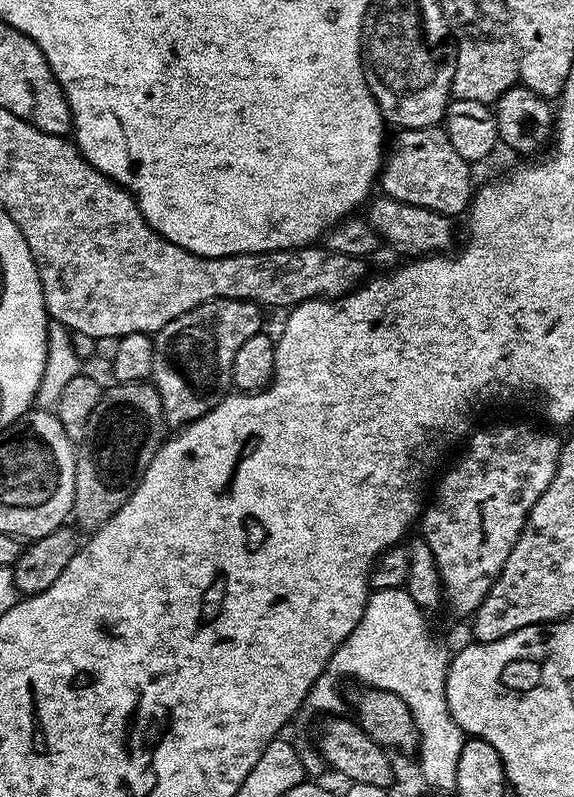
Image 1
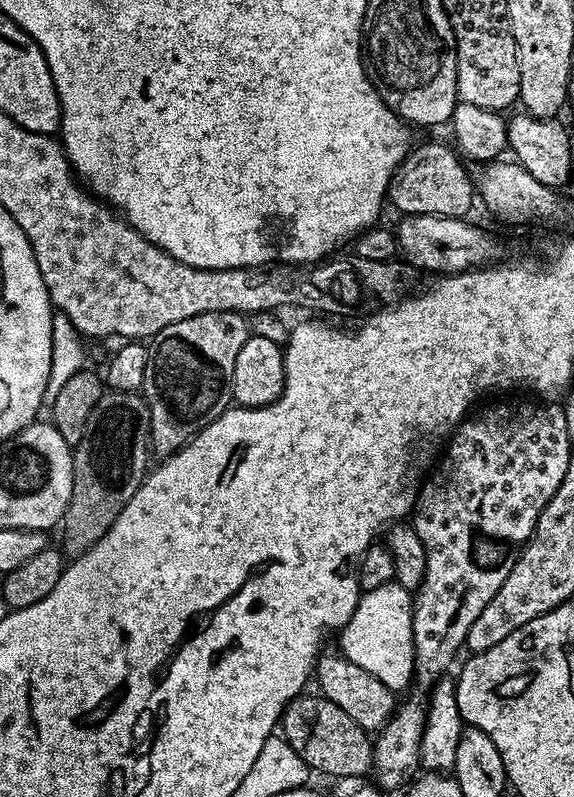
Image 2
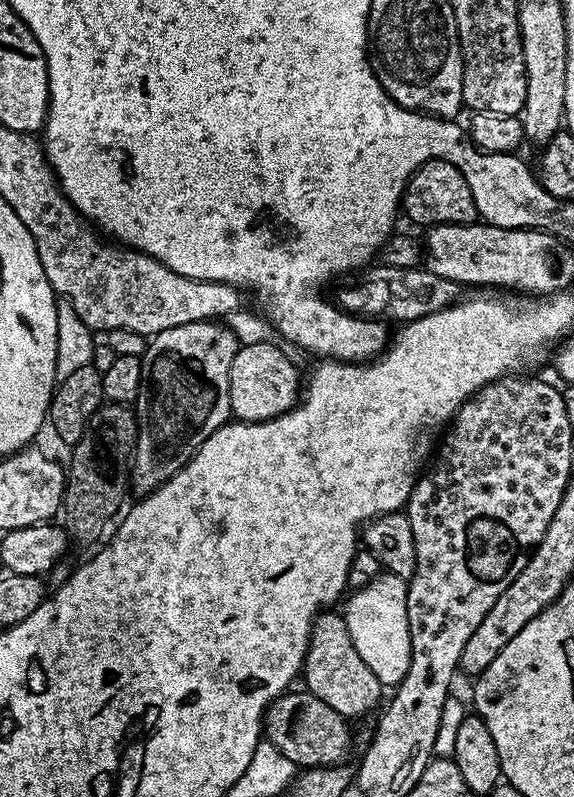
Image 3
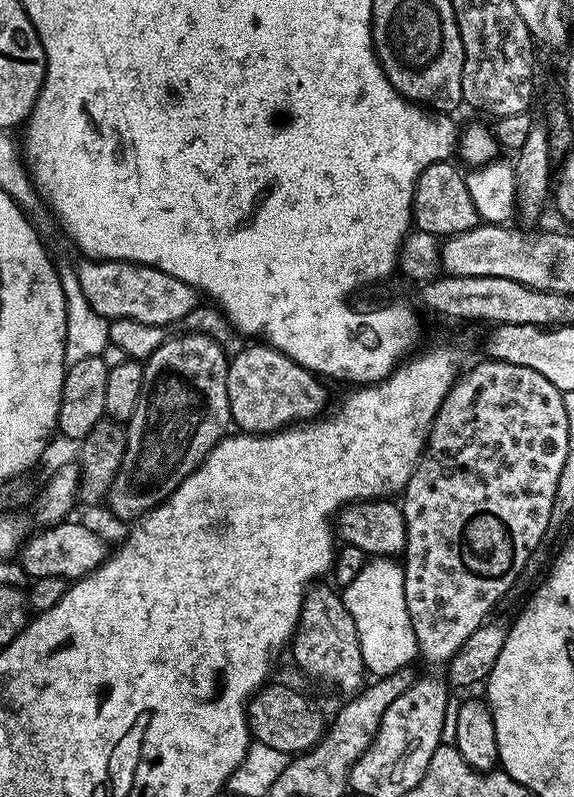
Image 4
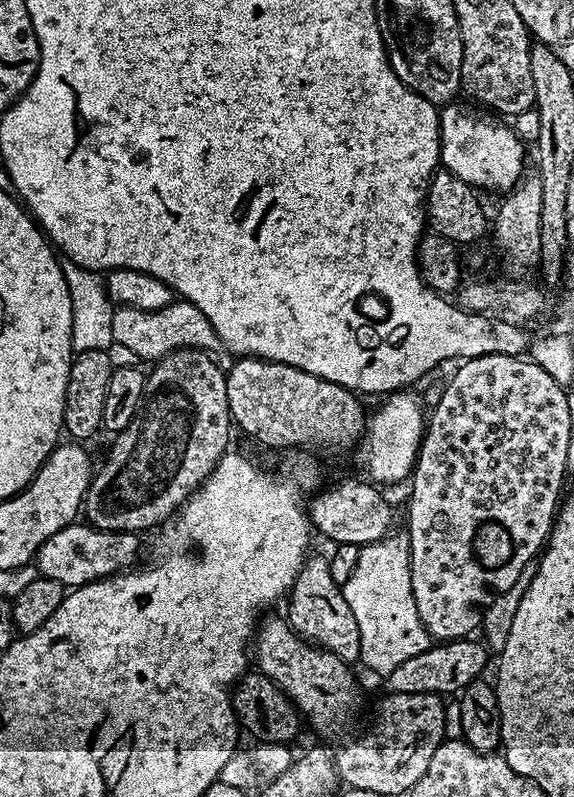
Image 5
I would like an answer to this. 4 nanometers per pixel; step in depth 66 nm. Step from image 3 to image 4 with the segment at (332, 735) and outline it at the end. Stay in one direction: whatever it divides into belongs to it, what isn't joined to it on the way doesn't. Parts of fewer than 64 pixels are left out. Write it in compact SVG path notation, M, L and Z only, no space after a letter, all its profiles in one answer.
M265 683L248 701L248 730L257 744L271 746L289 754L308 752L319 744L326 731L326 716L319 712L306 697L284 684Z

